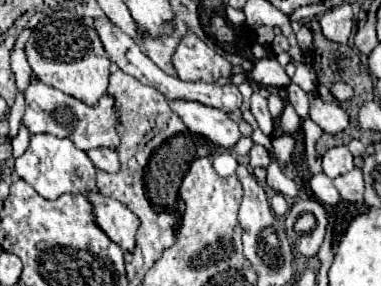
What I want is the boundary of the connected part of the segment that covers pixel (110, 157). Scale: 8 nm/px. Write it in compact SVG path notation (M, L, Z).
M93 148L87 152L95 168L105 170L105 172L117 172L119 170L119 160L113 148Z

